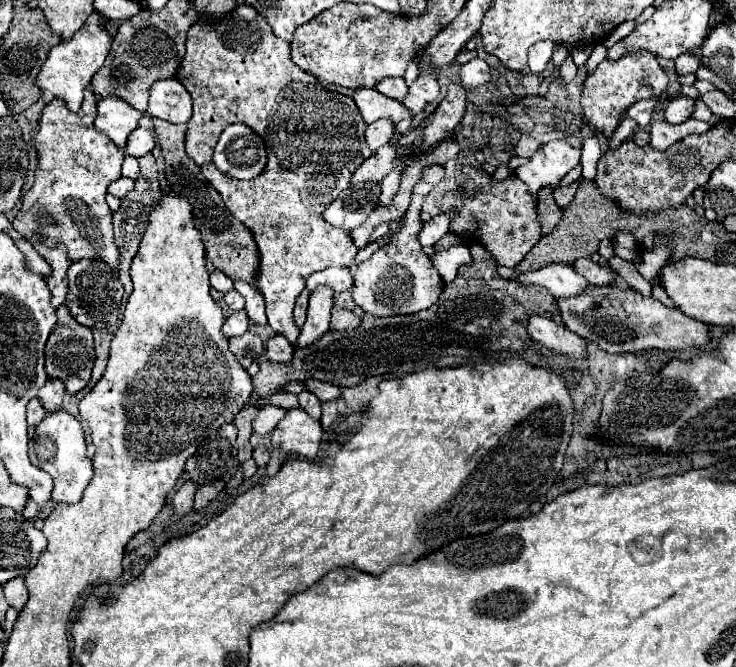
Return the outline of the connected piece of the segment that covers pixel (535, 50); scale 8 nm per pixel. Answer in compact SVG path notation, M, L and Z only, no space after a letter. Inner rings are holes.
M543 40L531 46L529 50L529 68L533 74L541 74L547 66L547 62L551 60L555 44L551 44L551 40Z

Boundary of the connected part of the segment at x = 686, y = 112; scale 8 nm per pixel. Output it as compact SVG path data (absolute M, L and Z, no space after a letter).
M679 96L679 98L671 98L667 108L665 108L665 120L667 122L673 122L673 124L679 124L679 122L685 122L687 118L691 118L691 112L693 112L693 98L689 96Z

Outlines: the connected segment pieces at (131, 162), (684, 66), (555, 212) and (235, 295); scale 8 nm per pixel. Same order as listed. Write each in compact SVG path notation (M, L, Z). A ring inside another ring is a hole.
M125 156L125 162L123 162L123 176L125 176L125 178L131 178L131 180L137 180L137 178L139 178L139 164L137 164L137 158Z
M683 54L683 56L679 56L675 60L677 74L687 74L687 72L693 72L695 74L697 66L699 66L699 58L695 54Z
M541 188L539 194L539 222L543 226L543 234L549 234L561 220L561 208L553 200L553 188Z
M231 290L231 292L225 294L225 304L227 304L231 310L243 310L243 306L245 306L245 298L243 298L239 292Z

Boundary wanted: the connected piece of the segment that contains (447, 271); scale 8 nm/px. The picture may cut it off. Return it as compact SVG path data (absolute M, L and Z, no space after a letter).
M465 244L449 246L449 248L435 248L429 256L431 266L439 272L443 282L451 282L457 276L461 264L471 264L471 254Z

